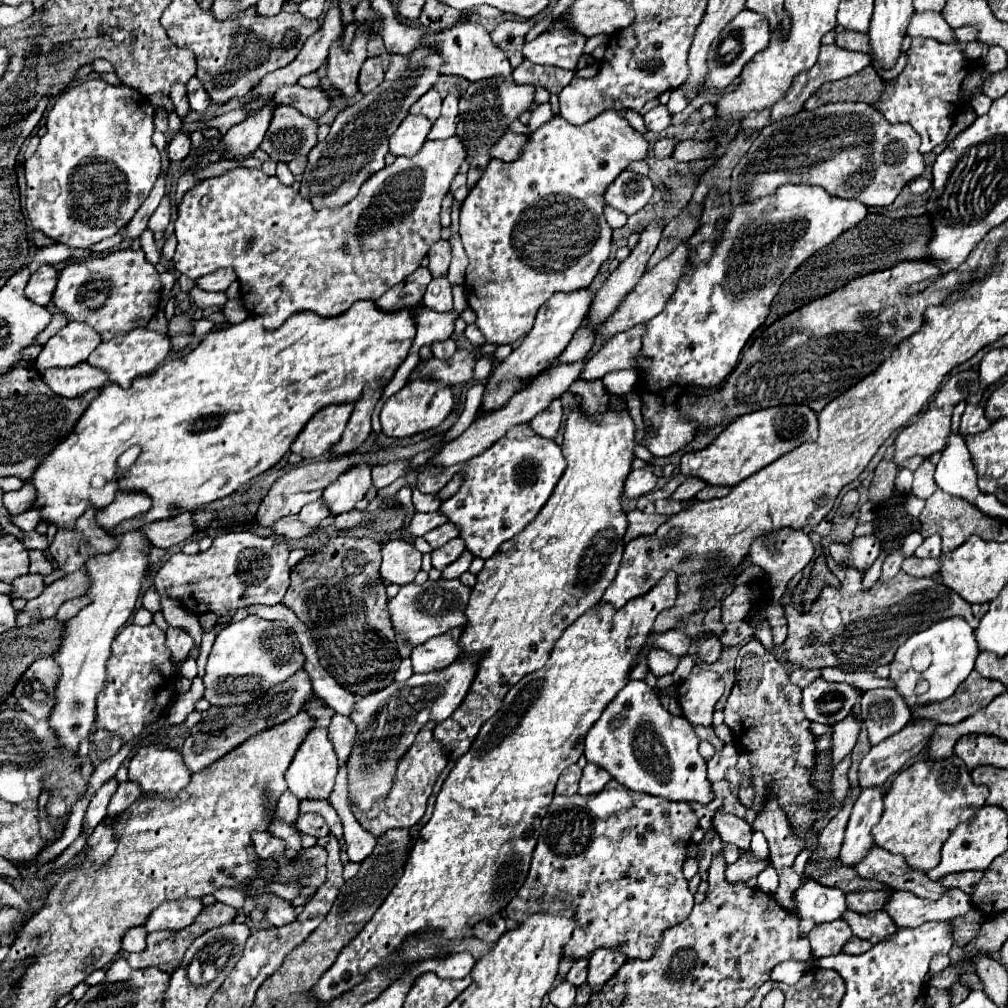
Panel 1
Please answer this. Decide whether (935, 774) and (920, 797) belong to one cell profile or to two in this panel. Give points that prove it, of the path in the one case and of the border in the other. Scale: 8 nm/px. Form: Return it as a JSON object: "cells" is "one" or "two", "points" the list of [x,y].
{"cells":"one","points":[[928,786]]}

